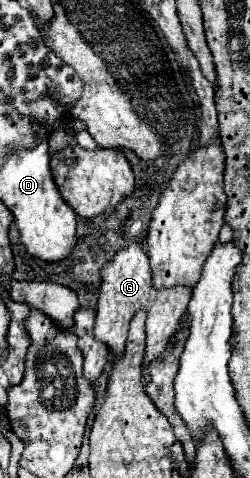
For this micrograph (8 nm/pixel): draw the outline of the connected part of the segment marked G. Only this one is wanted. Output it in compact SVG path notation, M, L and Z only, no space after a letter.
M133 242L125 250L117 252L111 262L105 264L101 270L103 274L103 284L101 284L101 294L99 294L99 306L97 306L97 320L95 320L95 340L105 342L113 354L113 360L119 360L125 350L125 340L127 340L127 330L133 314L137 310L147 312L147 354L143 360L143 382L149 384L149 376L145 376L145 364L149 360L155 360L165 352L165 344L173 338L173 332L177 330L183 314L187 312L187 304L191 300L191 290L185 286L173 286L173 288L153 288L151 286L151 268L149 268L149 258L143 252L143 246Z

